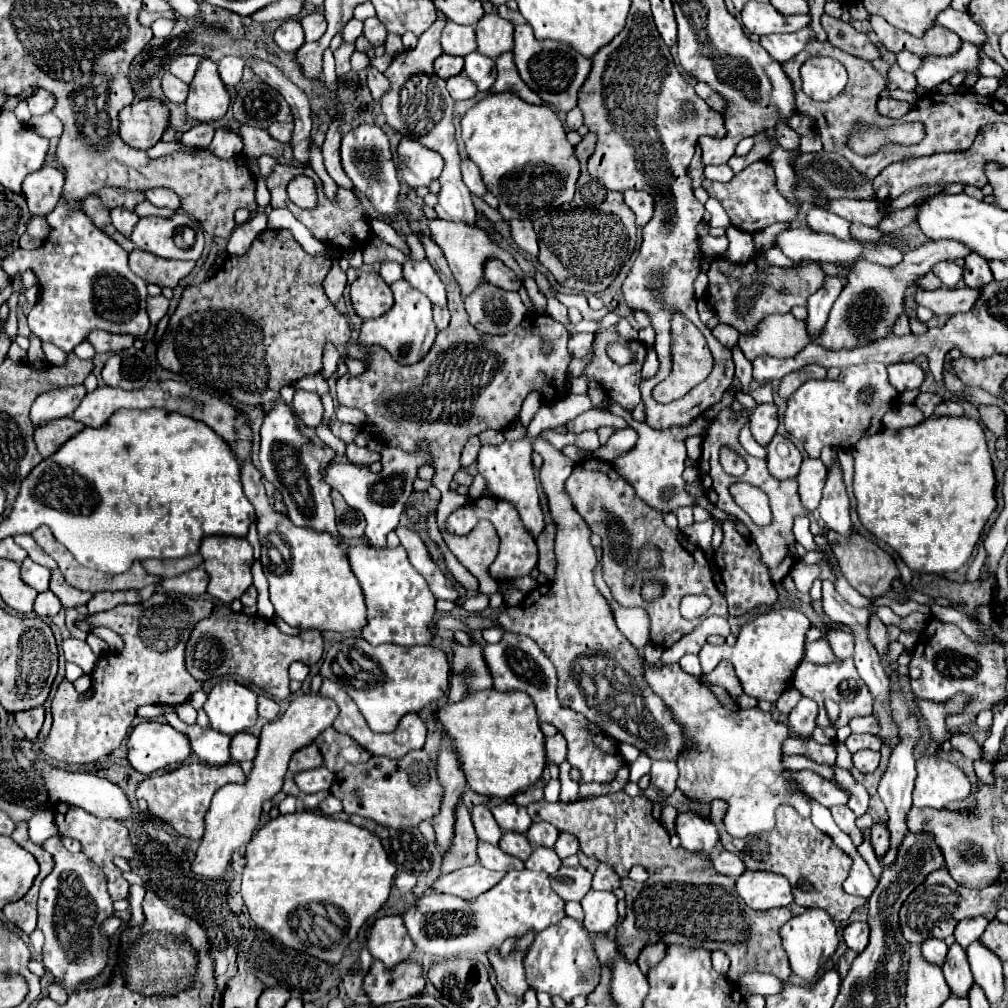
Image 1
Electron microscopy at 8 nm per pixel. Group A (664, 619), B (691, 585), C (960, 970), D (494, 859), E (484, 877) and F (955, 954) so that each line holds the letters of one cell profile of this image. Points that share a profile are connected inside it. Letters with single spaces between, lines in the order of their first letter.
A B
C F
D
E

